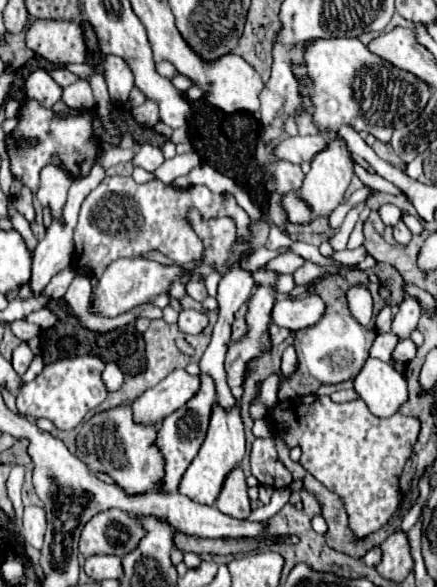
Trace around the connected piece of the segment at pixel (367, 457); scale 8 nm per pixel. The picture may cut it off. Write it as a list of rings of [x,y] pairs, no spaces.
[[[303,395],[283,403],[279,401],[275,407],[271,407],[271,411],[267,413],[267,419],[271,423],[273,433],[275,435],[279,433],[289,449],[301,447],[303,451],[301,465],[317,481],[321,481],[329,491],[339,495],[349,517],[349,529],[353,533],[353,539],[359,541],[379,531],[391,519],[391,515],[399,509],[403,501],[399,477],[405,467],[405,461],[413,453],[413,445],[419,433],[419,421],[415,417],[405,417],[397,413],[389,419],[381,419],[367,409],[363,399],[357,399],[351,403],[333,403],[329,395]]]

